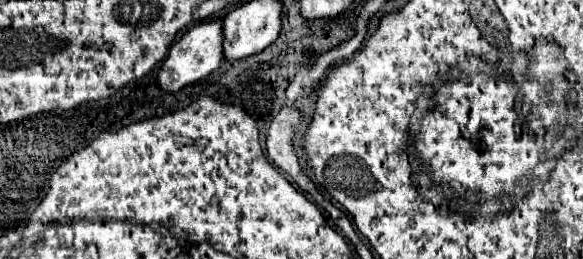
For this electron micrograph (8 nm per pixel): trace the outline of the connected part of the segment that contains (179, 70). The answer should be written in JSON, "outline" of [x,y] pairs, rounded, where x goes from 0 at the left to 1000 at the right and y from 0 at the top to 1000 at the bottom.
{"outline":[[[370,77],[364,93],[340,93],[292,178],[285,232],[268,278],[268,324],[281,355],[292,363],[305,355],[316,332],[353,301],[360,278],[367,278],[377,255],[377,239],[381,239],[381,77]]]}

